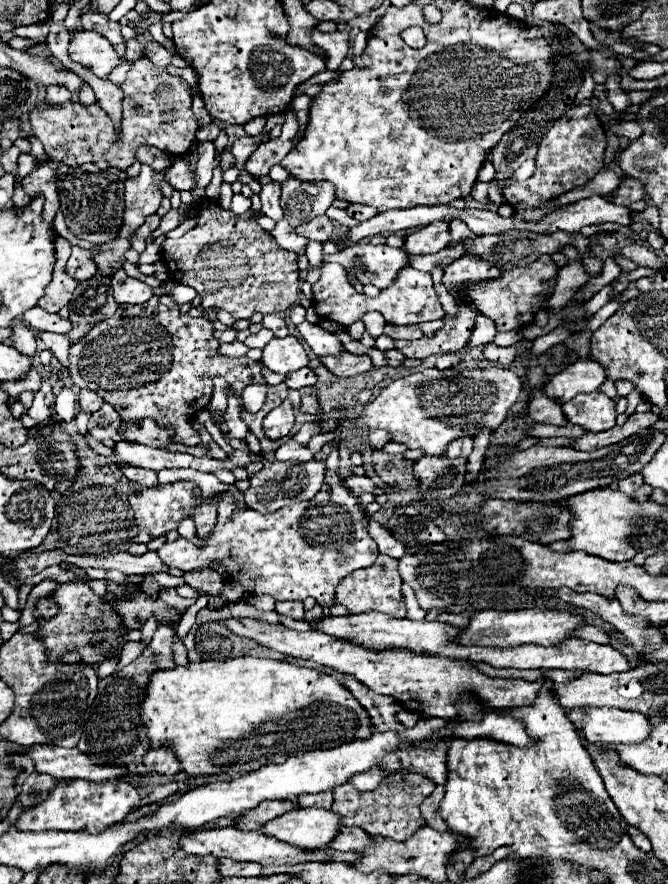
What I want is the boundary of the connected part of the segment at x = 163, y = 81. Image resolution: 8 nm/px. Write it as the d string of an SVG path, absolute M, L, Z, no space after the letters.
M138 58L130 62L130 72L122 84L124 96L136 104L140 110L132 105L122 105L122 134L116 144L104 154L104 158L124 170L136 162L136 150L140 146L156 146L168 154L182 156L188 154L196 146L196 132L200 130L196 116L192 114L192 92L184 78L168 74L166 68L158 68L152 64L150 58Z

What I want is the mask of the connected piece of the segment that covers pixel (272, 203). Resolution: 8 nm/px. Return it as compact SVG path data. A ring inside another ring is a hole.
M270 182L262 186L260 192L262 200L262 212L272 220L282 220L282 208L280 208L280 182Z

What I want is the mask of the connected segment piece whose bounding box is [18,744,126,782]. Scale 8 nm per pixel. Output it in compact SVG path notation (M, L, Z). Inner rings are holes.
M36 744L32 748L18 748L20 754L30 754L36 772L44 772L56 778L82 778L90 782L126 780L120 766L94 766L88 756L82 756L78 748L56 748L48 744Z

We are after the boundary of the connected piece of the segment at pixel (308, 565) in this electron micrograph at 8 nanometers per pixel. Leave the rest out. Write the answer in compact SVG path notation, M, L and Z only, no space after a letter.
M324 484L324 488L320 488L320 492L312 500L284 506L272 514L258 514L250 508L240 510L236 508L232 494L222 492L218 494L218 524L214 526L212 536L204 542L206 546L198 548L190 540L178 538L172 544L164 544L158 550L158 556L166 566L174 566L184 572L190 572L194 568L216 570L216 564L224 564L228 576L240 582L252 594L268 594L274 600L304 600L306 596L312 596L322 606L336 604L334 590L340 580L350 576L354 570L370 568L378 558L378 546L368 534L368 518L360 508L358 498L354 498L354 494L340 484Z

